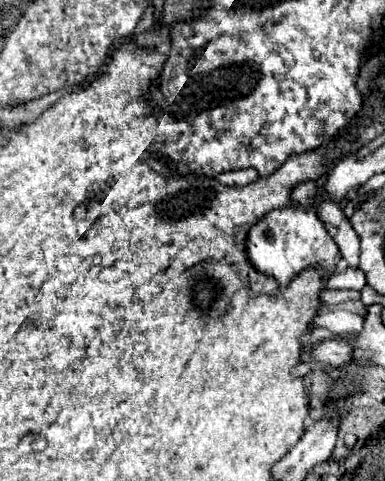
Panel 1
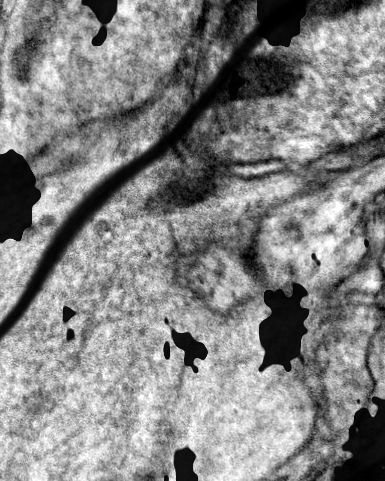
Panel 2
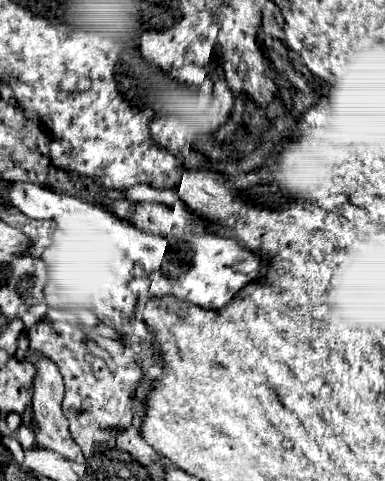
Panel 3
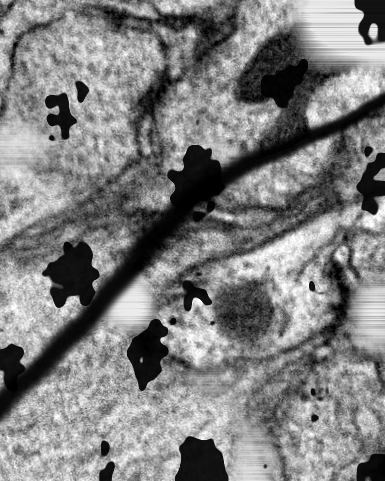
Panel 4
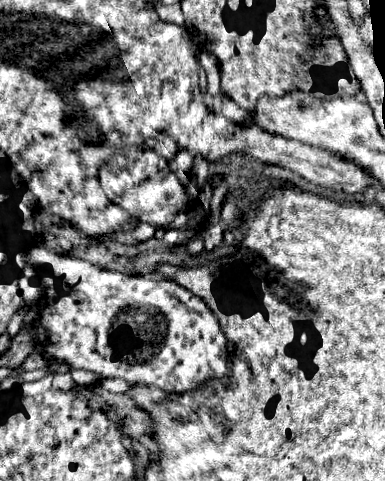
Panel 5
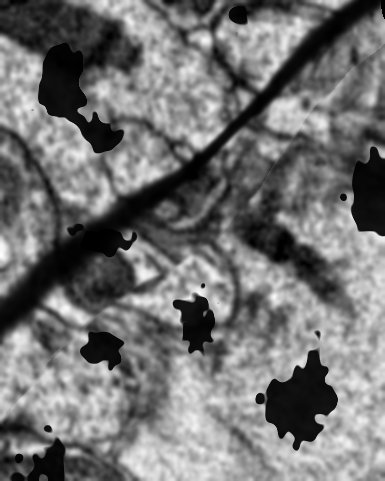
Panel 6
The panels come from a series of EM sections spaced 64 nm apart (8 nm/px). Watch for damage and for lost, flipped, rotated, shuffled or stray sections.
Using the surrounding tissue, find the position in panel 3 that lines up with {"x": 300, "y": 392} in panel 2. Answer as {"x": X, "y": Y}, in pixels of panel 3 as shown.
{"x": 146, "y": 386}

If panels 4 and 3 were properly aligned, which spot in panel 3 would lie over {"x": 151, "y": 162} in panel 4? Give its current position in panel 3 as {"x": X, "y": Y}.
{"x": 275, "y": 44}

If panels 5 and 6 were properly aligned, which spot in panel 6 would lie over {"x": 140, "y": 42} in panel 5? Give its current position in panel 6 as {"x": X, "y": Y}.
{"x": 165, "y": 61}

